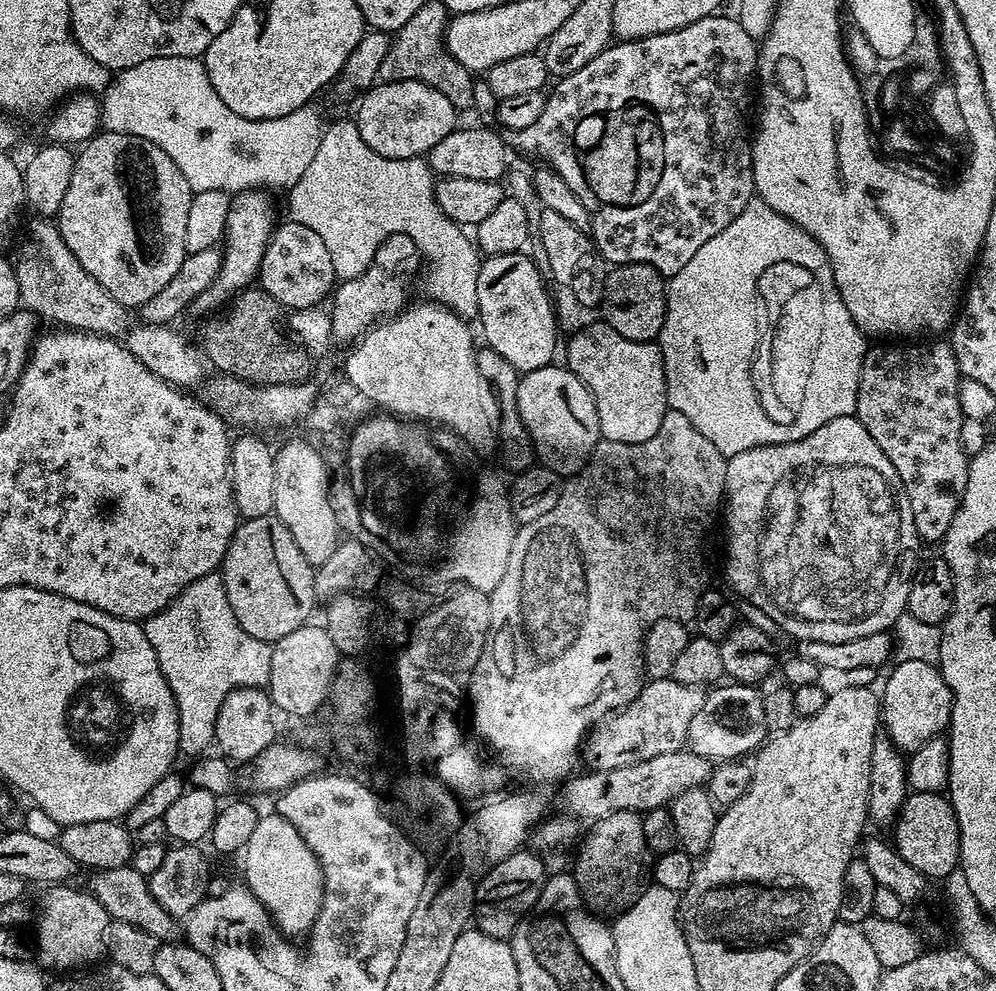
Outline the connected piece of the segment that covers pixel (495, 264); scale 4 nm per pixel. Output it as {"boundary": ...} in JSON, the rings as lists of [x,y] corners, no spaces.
{"boundary":[[[527,251],[487,257],[478,270],[478,321],[484,331],[483,343],[502,354],[502,358],[506,358],[506,362],[510,362],[510,366],[514,366],[520,374],[545,368],[557,359],[556,312],[552,309],[552,300],[544,282],[545,277]]]}

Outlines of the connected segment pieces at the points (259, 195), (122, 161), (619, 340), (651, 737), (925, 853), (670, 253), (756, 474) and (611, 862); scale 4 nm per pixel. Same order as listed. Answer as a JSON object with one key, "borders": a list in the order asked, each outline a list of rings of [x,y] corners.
{"borders":[[[[253,190],[237,192],[231,197],[230,212],[226,214],[224,226],[222,266],[218,270],[218,278],[214,278],[214,282],[205,292],[198,294],[190,307],[192,312],[208,312],[211,308],[219,309],[227,305],[237,292],[249,287],[259,277],[262,254],[266,252],[268,240],[278,220],[268,196],[271,195],[267,191]]],[[[101,130],[75,153],[74,174],[66,198],[62,198],[58,227],[70,254],[82,262],[82,270],[123,304],[128,310],[139,309],[182,266],[189,250],[186,246],[186,217],[190,215],[190,202],[194,195],[190,182],[182,175],[182,170],[174,166],[170,154],[146,138],[134,134]]],[[[603,322],[588,324],[569,338],[566,366],[590,390],[598,410],[600,434],[603,439],[637,444],[646,442],[646,438],[654,438],[654,434],[658,434],[662,418],[670,410],[666,394],[666,370],[659,343],[622,338],[618,330]]],[[[652,678],[641,687],[640,693],[635,696],[625,708],[618,708],[611,716],[605,716],[594,725],[586,736],[588,748],[588,765],[592,770],[610,770],[618,766],[626,766],[634,762],[642,762],[646,758],[658,758],[658,754],[674,754],[681,751],[688,742],[688,727],[694,719],[694,714],[702,710],[706,692],[698,686],[686,686],[682,682],[671,678]]],[[[912,792],[900,807],[900,815],[894,821],[896,840],[894,847],[900,857],[925,878],[946,878],[960,866],[960,831],[954,806],[947,795],[939,792]]],[[[713,14],[702,18],[698,22],[690,22],[690,26],[678,29],[677,32],[663,32],[662,34],[654,34],[653,36],[643,36],[640,40],[620,40],[612,42],[608,47],[604,48],[598,55],[582,66],[580,70],[576,70],[569,76],[561,76],[555,81],[556,89],[547,93],[548,101],[542,110],[542,118],[538,118],[538,122],[526,126],[526,130],[518,130],[511,133],[510,144],[513,149],[516,148],[520,152],[525,152],[528,156],[537,156],[540,162],[547,167],[554,169],[556,173],[563,178],[566,186],[570,186],[570,190],[574,190],[574,194],[578,194],[578,198],[589,212],[591,220],[590,236],[594,241],[594,247],[609,265],[617,264],[649,264],[651,268],[657,268],[661,276],[670,278],[674,274],[678,274],[678,270],[682,270],[682,266],[686,266],[686,262],[690,262],[690,258],[694,258],[694,254],[698,254],[698,250],[702,250],[702,246],[706,246],[706,242],[710,242],[710,238],[714,238],[714,234],[722,234],[722,230],[726,230],[726,226],[730,226],[730,222],[734,222],[734,218],[738,218],[738,214],[742,214],[742,210],[746,210],[746,206],[754,198],[756,183],[754,182],[754,170],[752,169],[752,141],[750,128],[748,132],[748,95],[754,92],[754,77],[758,72],[758,44],[750,34],[746,34],[746,30],[740,25],[739,19],[732,20],[725,14]]],[[[855,415],[834,418],[834,422],[818,426],[814,434],[806,434],[806,438],[796,442],[754,446],[750,450],[742,450],[742,454],[727,457],[726,520],[728,516],[728,576],[732,579],[731,587],[737,597],[770,614],[779,629],[783,633],[789,632],[790,635],[797,636],[797,641],[850,642],[850,638],[866,638],[866,634],[889,631],[893,627],[891,624],[900,615],[905,615],[912,577],[915,576],[918,567],[916,551],[922,547],[922,541],[916,533],[914,510],[910,510],[910,498],[904,486],[898,486],[898,478],[888,476],[886,480],[886,476],[872,464],[858,464],[862,458],[864,462],[878,462],[877,446],[878,442],[874,442],[870,430],[866,430],[866,426]]],[[[611,812],[608,816],[601,816],[589,828],[592,829],[580,844],[574,867],[576,884],[584,896],[584,903],[600,914],[611,908],[624,910],[640,895],[640,879],[646,876],[642,819],[634,812]]]]}

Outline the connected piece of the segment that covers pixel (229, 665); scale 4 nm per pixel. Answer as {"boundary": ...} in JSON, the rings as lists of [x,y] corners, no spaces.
{"boundary":[[[219,571],[207,572],[190,582],[167,608],[143,621],[142,627],[146,638],[150,638],[158,666],[176,703],[180,752],[191,758],[199,757],[213,747],[216,714],[226,694],[235,688],[267,685],[272,653],[269,641],[250,638],[250,634],[238,626]]]}

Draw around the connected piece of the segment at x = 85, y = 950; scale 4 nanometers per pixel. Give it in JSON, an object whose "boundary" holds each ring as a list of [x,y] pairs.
{"boundary":[[[72,886],[49,887],[45,891],[48,893],[40,900],[40,908],[38,904],[40,925],[36,928],[37,948],[35,944],[34,960],[36,956],[35,963],[41,969],[49,968],[52,972],[60,972],[56,974],[68,974],[95,965],[95,960],[105,955],[108,942],[109,917],[102,903],[88,890],[79,892],[76,888],[68,887]]]}

